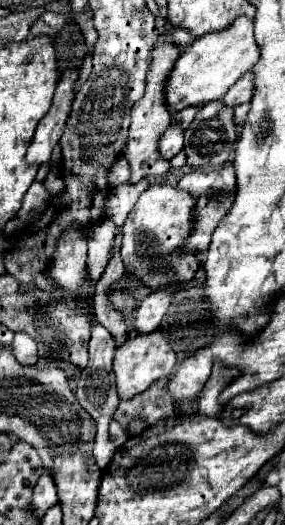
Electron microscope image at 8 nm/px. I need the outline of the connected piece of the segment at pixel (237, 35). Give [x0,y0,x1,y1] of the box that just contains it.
[167,16,259,112]

